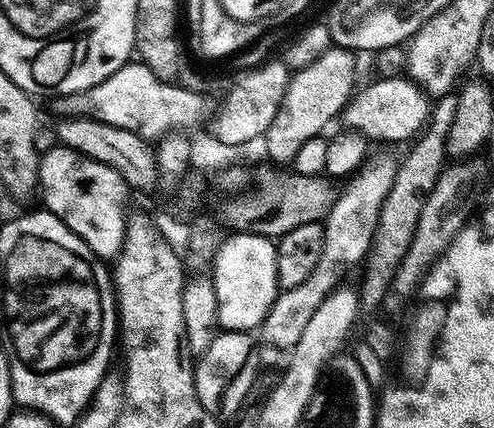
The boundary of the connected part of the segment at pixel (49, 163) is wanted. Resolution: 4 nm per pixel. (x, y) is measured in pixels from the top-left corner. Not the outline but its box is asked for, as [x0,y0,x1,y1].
[37,146,129,258]

